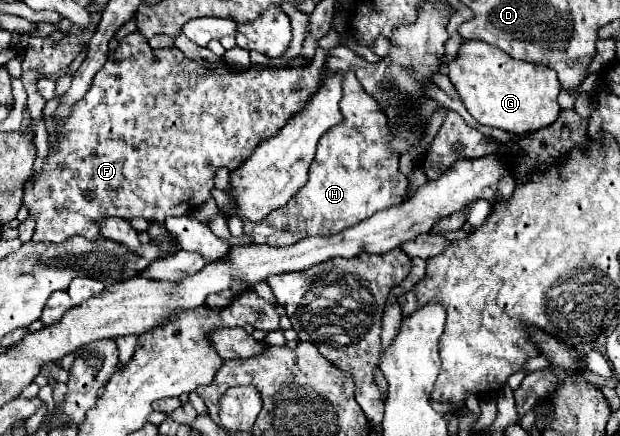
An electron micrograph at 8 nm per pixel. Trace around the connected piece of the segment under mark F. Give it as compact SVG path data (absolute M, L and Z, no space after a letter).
M330 29L328 35L318 41L318 49L314 61L310 67L294 67L294 69L248 69L248 71L232 71L226 65L218 65L218 67L208 67L202 65L198 61L190 61L184 57L184 53L180 49L152 49L148 45L148 41L144 39L144 35L140 35L138 31L126 35L118 49L114 53L108 55L104 67L96 73L96 79L92 81L92 87L88 89L88 93L84 95L84 99L80 99L74 107L70 117L66 119L66 125L62 129L60 139L56 139L56 143L50 145L50 153L46 157L44 163L44 171L38 175L36 181L26 181L24 183L24 205L28 207L28 211L32 215L36 215L36 231L34 231L34 241L42 241L42 243L62 243L72 235L82 235L86 239L98 239L98 227L100 227L100 219L102 217L124 217L124 219L132 219L132 217L142 217L146 221L164 221L168 215L186 215L186 211L202 205L204 201L210 199L210 191L214 189L214 171L218 167L226 167L226 169L236 169L240 167L240 163L244 163L244 159L248 159L248 155L252 155L252 147L256 147L256 143L260 143L260 139L268 139L268 135L276 135L276 131L280 131L280 127L284 127L284 119L288 119L288 115L292 115L292 111L300 111L300 107L304 107L304 103L310 99L310 95L318 89L318 79L320 79L320 71L326 60L329 48L332 46L330 40L336 40L336 46L340 44L341 36L334 29Z

